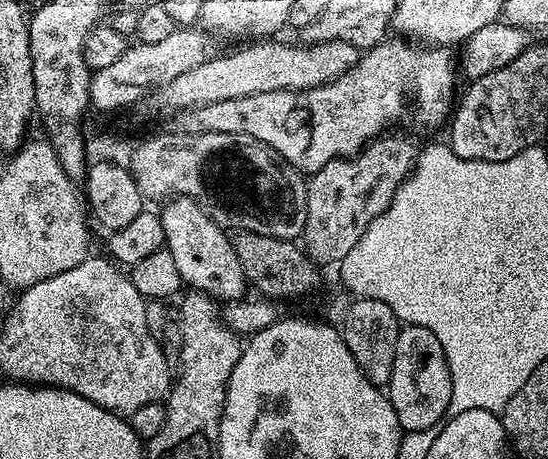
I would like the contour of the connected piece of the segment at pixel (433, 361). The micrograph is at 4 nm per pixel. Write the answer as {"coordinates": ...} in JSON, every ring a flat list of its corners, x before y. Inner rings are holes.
{"coordinates":[[402,326,399,341,395,341,395,369,391,369,387,394,395,409,395,417,399,417,402,432,425,431,428,427,437,427,446,418,451,407,451,373,447,369,443,345,439,345,439,337,435,337,431,329]]}

